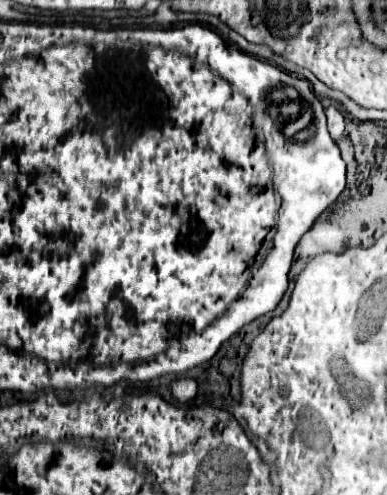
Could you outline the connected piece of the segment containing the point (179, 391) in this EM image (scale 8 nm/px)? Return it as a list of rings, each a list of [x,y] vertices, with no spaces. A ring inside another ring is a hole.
[[[179,378],[171,384],[171,392],[177,398],[177,402],[189,402],[197,394],[197,382],[191,378]]]

